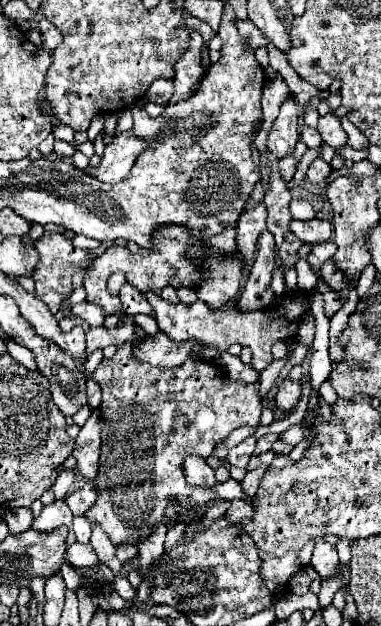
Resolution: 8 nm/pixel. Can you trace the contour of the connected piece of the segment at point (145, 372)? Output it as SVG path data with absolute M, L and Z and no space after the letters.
M124 344L116 350L116 354L112 358L102 358L102 362L98 364L98 368L92 372L92 380L98 382L100 390L102 390L102 404L100 404L100 412L102 412L102 418L104 418L104 430L102 430L102 448L100 448L100 470L98 470L98 476L94 480L94 486L98 490L98 500L90 506L90 510L86 512L86 518L90 522L98 522L110 536L110 540L114 544L138 544L138 538L142 536L148 536L148 530L154 530L162 518L164 518L164 508L168 504L168 500L178 500L180 502L180 510L178 514L186 512L186 510L192 510L192 508L204 508L206 504L211 502L242 499L246 502L252 502L252 498L248 497L240 482L229 479L225 483L217 483L210 488L202 488L200 486L190 486L186 484L184 477L184 458L196 454L196 456L212 456L212 450L216 448L218 442L222 442L232 430L240 428L240 426L256 426L260 422L260 414L262 414L262 404L260 404L260 398L258 398L258 382L252 382L252 384L246 384L242 380L232 380L224 374L224 370L218 366L218 364L212 364L212 362L206 362L206 360L200 360L196 356L190 356L182 366L178 368L156 368L156 366L150 366L146 362L138 362L132 358L132 346Z

